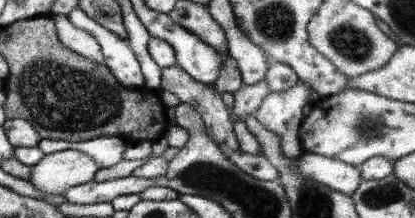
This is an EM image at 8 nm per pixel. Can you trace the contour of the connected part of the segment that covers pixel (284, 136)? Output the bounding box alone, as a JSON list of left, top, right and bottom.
[253,80,312,158]

